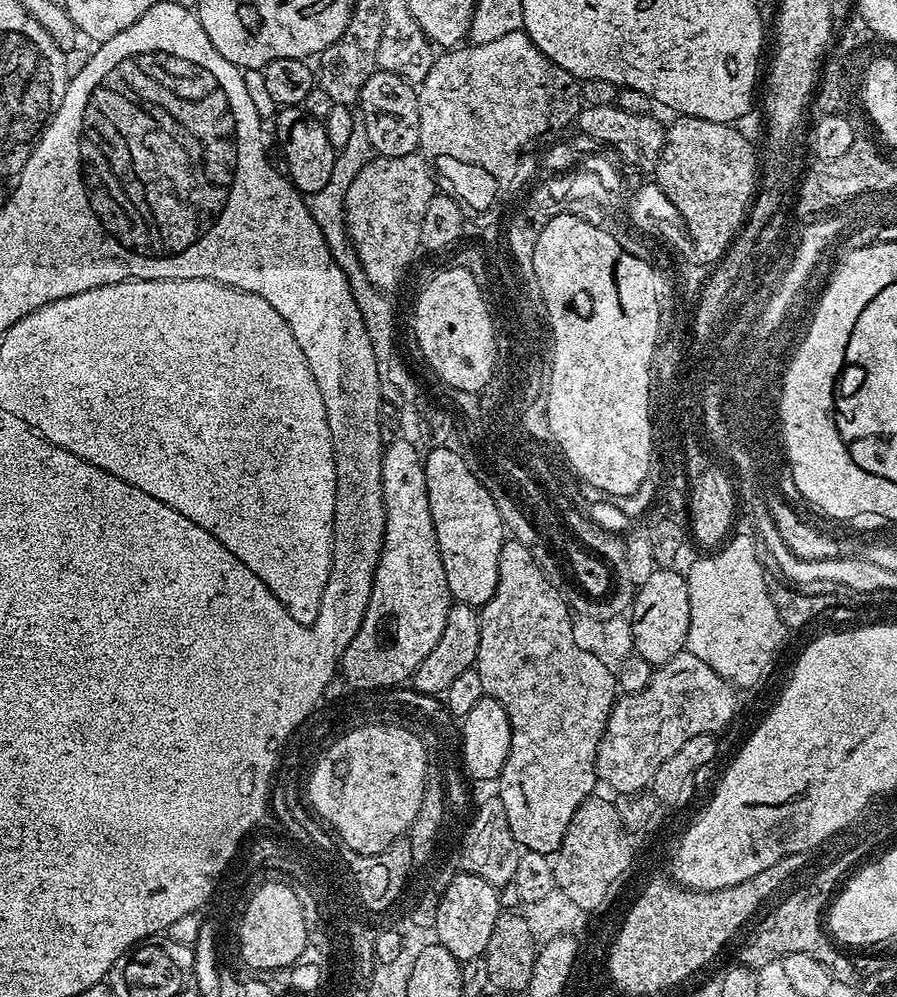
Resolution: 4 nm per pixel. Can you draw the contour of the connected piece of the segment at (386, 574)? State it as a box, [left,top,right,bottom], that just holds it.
[338,438,454,690]

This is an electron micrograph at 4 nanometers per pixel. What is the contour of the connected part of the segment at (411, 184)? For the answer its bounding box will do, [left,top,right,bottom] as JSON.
[344,155,437,290]

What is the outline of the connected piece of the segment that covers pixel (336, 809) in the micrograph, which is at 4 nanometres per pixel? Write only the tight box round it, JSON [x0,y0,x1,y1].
[306,724,424,856]

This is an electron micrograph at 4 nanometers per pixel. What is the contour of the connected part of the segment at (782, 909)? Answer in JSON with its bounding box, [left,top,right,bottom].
[739,895,856,981]

